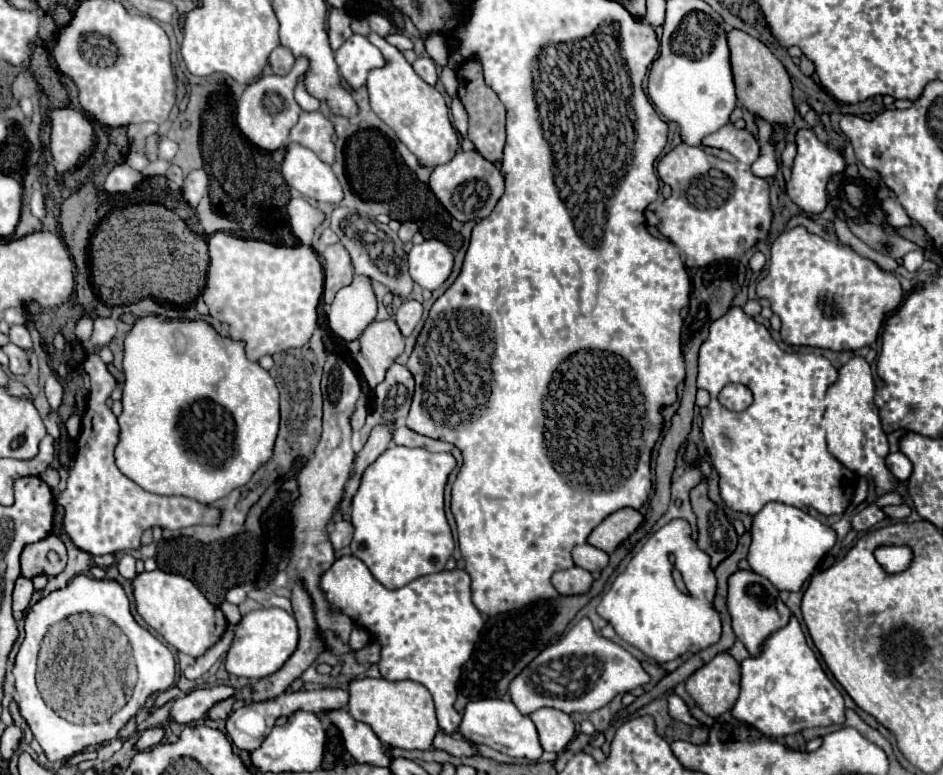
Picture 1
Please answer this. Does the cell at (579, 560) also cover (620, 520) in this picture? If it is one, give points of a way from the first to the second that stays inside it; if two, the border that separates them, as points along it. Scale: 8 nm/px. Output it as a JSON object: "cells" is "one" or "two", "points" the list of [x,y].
{"cells":"two","points":[[587,543],[591,544],[592,546],[595,546],[596,548],[600,548],[600,550],[604,550],[604,552],[607,552],[610,555]]}

